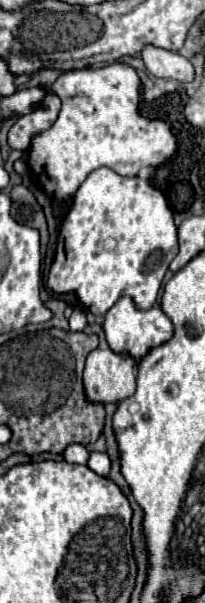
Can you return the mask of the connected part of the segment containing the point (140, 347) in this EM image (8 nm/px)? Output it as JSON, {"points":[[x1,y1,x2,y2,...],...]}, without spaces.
{"points":[[122,297,108,313,104,319,104,333,110,349,114,353,128,353,136,363,140,363,154,347,166,343,174,335,172,321,162,313,160,307,152,307,148,311,138,311,132,303,132,299]]}

